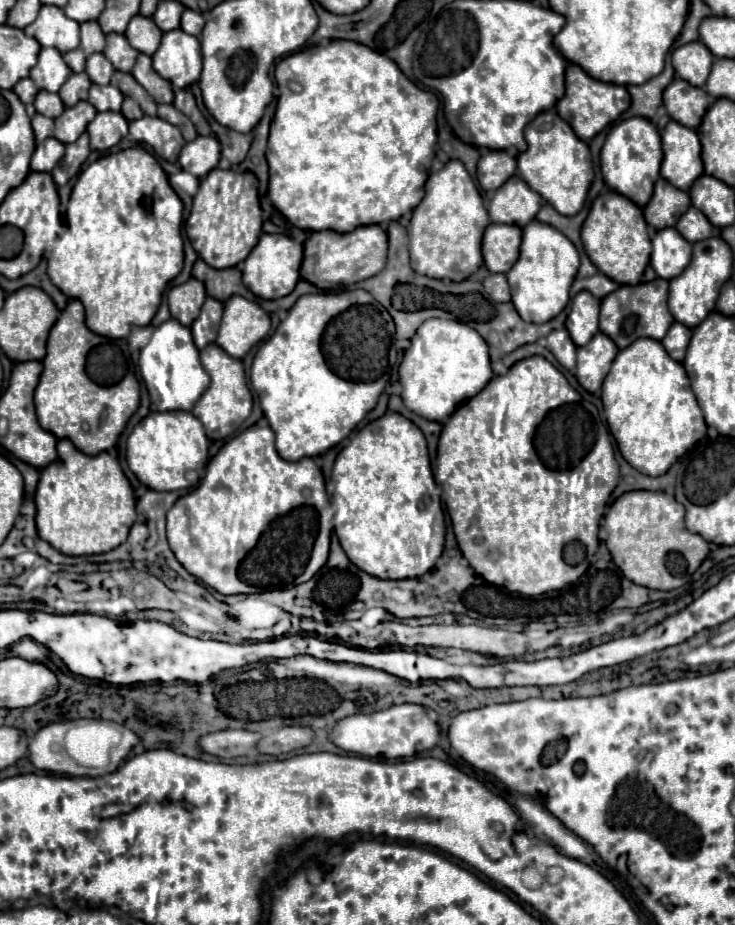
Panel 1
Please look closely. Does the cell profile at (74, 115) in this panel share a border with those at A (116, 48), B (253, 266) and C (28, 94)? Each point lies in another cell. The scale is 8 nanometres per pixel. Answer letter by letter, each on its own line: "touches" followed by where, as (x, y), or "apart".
A: apart
B: apart
C: apart

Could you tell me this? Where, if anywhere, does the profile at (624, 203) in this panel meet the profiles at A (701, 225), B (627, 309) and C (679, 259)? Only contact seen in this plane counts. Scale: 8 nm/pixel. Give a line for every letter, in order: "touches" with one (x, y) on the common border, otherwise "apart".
A: apart
B: touches (631, 284)
C: touches (651, 250)

